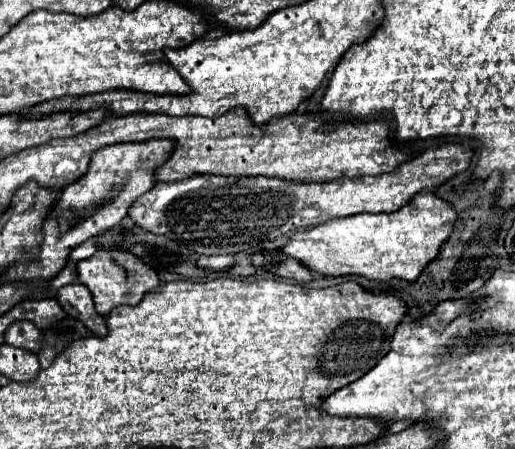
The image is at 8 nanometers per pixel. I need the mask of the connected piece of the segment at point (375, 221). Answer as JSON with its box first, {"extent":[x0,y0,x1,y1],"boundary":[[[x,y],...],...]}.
{"extent":[280,192,456,282],"boundary":[[[426,192],[414,196],[408,206],[390,214],[356,214],[310,230],[296,230],[288,234],[290,242],[280,252],[324,276],[364,276],[368,280],[402,278],[414,282],[422,268],[438,256],[440,246],[452,234],[454,222],[456,210],[446,200]]]}

